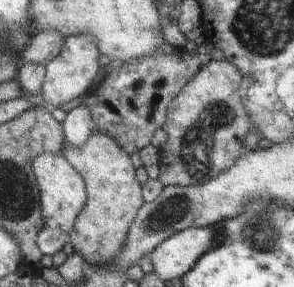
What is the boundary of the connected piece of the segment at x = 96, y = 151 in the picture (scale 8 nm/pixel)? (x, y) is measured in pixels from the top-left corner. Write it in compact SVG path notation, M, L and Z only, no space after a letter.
M93 133L85 145L65 145L62 151L67 162L85 179L90 198L79 225L71 233L73 251L83 255L87 266L115 265L123 255L130 237L130 227L137 219L139 209L145 203L143 181L139 181L139 169L135 169L135 157L126 153L113 138L106 134Z

